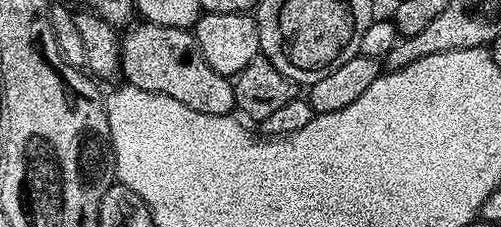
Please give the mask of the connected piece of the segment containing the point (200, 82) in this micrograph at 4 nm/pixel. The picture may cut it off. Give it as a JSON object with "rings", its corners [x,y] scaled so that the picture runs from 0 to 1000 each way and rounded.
{"rings":[[[293,93],[275,101],[255,128],[265,128],[265,137],[250,132],[240,176],[240,304],[246,344],[255,344],[250,352],[261,379],[309,419],[347,427],[347,445],[363,445],[363,463],[371,463],[395,498],[463,507],[471,489],[465,352],[453,330],[419,304],[419,286],[403,251],[399,203],[391,189],[391,159],[381,132],[363,119],[325,119]]]}

